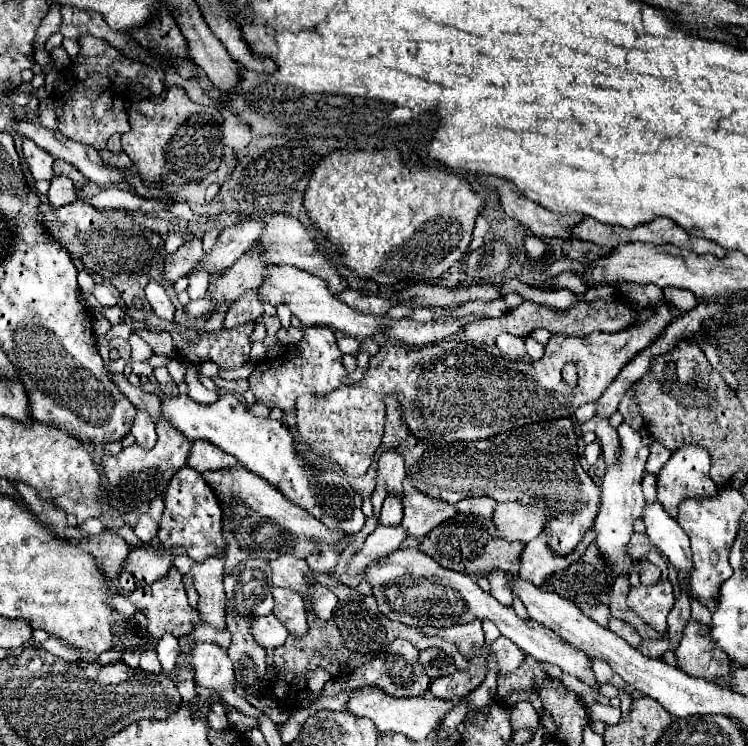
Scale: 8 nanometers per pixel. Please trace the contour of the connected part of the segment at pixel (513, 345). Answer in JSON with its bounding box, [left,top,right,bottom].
[496,333,526,358]

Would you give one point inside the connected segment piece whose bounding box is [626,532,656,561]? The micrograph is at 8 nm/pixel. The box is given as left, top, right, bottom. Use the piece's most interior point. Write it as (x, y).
(637, 547)

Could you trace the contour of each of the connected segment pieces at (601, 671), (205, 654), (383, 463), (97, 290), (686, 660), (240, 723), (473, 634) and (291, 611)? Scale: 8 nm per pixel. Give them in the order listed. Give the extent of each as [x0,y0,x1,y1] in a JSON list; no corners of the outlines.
[[592,660,614,686],[188,642,234,690],[378,448,406,496],[94,284,118,306],[674,618,732,680],[228,710,258,729],[422,620,484,660],[272,588,308,636]]

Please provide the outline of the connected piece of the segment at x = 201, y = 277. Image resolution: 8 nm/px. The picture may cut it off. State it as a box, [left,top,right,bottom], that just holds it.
[188,268,210,300]

